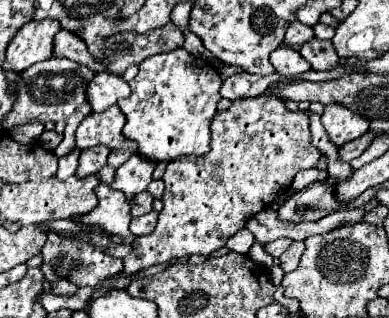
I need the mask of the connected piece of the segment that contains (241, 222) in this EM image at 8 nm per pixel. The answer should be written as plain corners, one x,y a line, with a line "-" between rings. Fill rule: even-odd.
262,94
256,98
234,100
226,112
218,112
212,122
210,152
204,158
176,158
164,172
164,208
158,214
158,224
152,234
138,236
132,244
132,254
124,258
124,270
120,274
136,274
144,268
166,264
172,258
186,258
192,254
210,256
214,250
226,246
226,240
242,230
254,214
268,208
284,192
288,192
294,174
314,168
320,160
320,150
312,146
308,116
304,112
290,112
274,94

